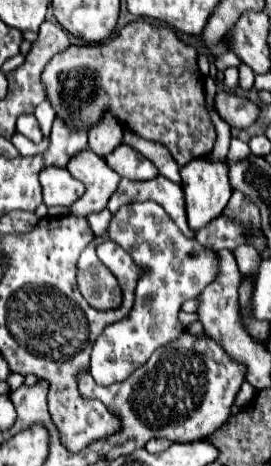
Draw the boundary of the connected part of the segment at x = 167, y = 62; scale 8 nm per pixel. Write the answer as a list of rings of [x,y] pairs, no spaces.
[[[136,20],[124,26],[112,40],[104,40],[100,44],[70,46],[46,64],[42,82],[46,88],[46,98],[56,110],[56,116],[66,118],[66,122],[82,122],[86,130],[92,130],[94,124],[90,122],[100,120],[104,114],[110,112],[124,128],[136,132],[146,140],[166,146],[178,166],[184,166],[196,156],[212,152],[216,130],[206,106],[204,76],[198,68],[198,52],[196,48],[178,40],[178,36],[168,26],[154,26],[150,22]]]

